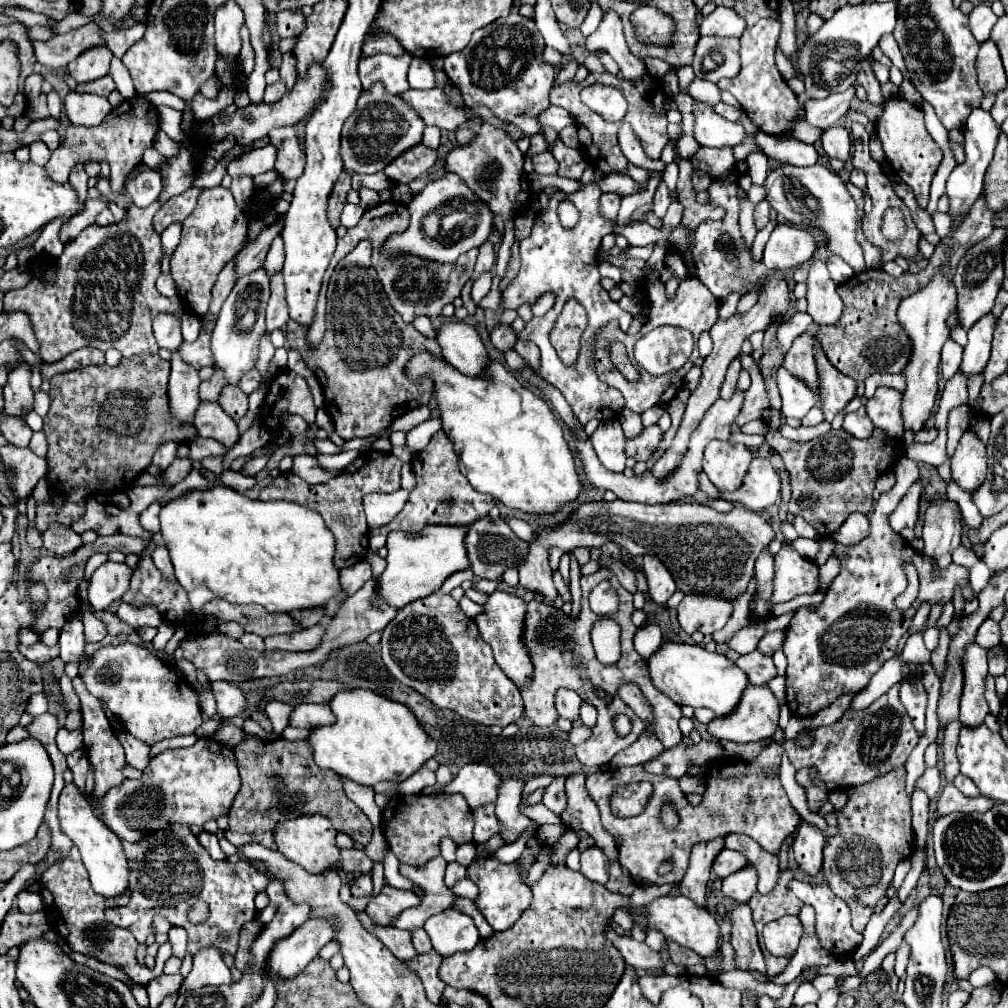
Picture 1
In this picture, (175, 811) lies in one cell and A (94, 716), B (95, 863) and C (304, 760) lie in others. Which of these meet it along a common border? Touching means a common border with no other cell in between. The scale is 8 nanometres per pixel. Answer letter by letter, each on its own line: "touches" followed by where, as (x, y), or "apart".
A: touches (104, 794)
B: touches (105, 823)
C: touches (240, 779)

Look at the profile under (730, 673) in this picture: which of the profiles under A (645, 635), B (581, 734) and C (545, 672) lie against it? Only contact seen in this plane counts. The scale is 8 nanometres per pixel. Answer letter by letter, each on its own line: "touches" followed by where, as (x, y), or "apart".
A: touches (656, 650)
B: apart
C: touches (658, 688)

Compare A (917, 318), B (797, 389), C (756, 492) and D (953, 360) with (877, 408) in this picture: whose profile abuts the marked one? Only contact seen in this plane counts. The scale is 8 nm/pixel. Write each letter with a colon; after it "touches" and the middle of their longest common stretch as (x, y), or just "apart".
A: touches (900, 412)
B: apart
C: apart
D: apart

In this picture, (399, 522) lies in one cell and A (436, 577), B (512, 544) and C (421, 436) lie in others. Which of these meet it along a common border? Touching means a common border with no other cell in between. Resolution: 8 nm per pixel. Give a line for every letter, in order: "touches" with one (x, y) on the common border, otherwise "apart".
A: touches (421, 529)
B: touches (477, 520)
C: touches (428, 442)

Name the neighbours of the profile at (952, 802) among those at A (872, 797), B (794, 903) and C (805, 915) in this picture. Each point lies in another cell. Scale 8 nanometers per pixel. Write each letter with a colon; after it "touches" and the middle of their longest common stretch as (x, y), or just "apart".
A: apart
B: apart
C: apart

